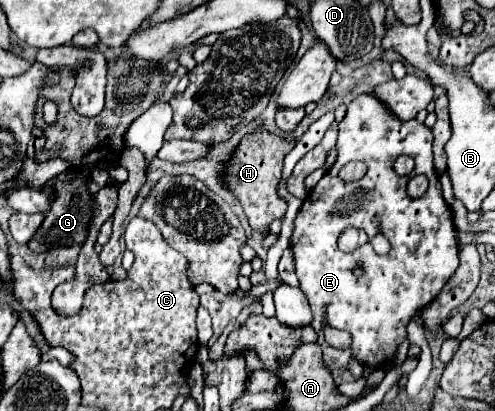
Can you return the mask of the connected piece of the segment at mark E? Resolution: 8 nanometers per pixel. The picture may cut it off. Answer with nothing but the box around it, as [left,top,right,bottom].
[290,94,460,370]

